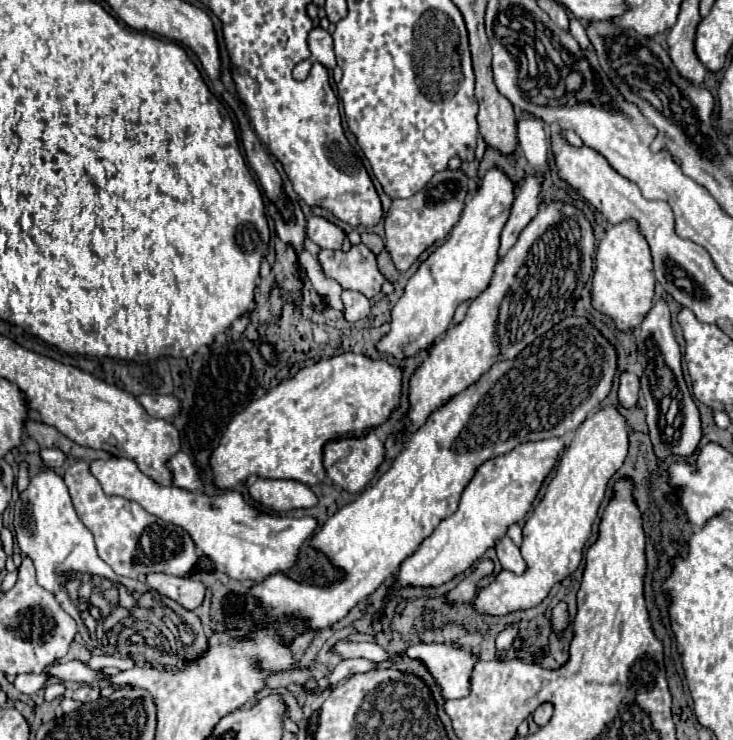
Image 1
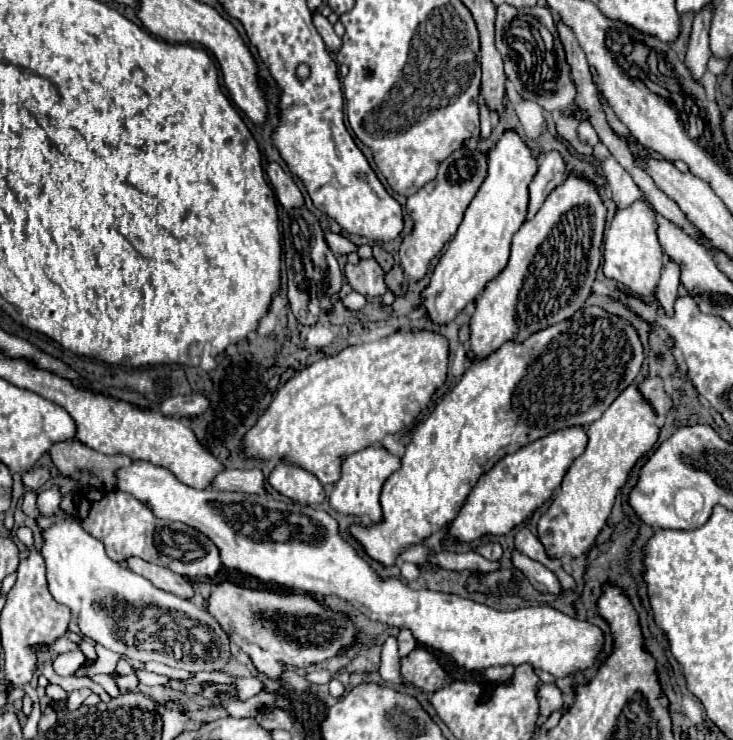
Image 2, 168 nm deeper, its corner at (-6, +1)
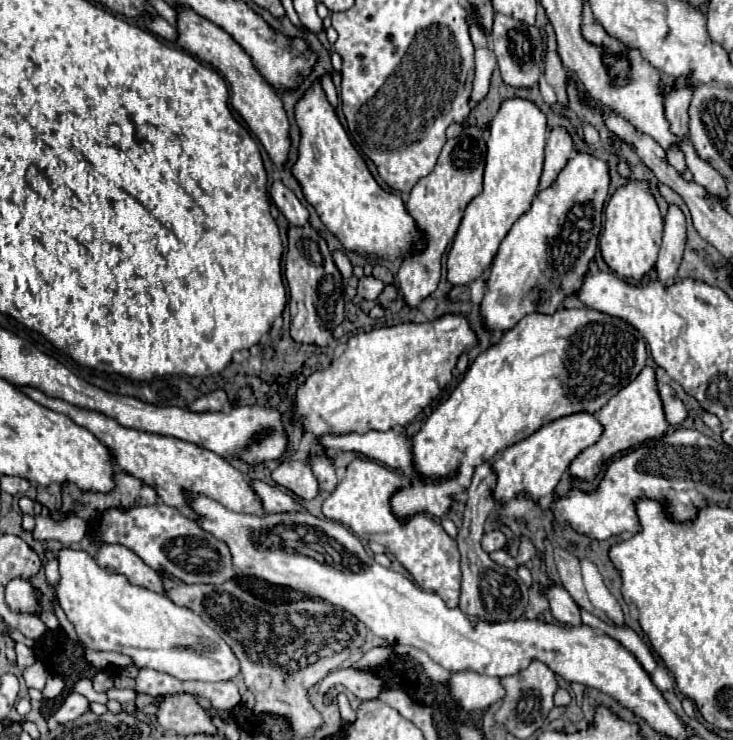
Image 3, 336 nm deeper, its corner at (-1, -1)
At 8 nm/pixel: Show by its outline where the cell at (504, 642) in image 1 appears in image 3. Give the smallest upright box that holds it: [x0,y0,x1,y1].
[449,672,503,712]

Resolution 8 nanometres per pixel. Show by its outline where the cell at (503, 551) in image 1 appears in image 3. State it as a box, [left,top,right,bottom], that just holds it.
[549,586,581,626]

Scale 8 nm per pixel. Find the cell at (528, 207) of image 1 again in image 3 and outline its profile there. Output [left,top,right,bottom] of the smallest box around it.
[539,126,575,190]

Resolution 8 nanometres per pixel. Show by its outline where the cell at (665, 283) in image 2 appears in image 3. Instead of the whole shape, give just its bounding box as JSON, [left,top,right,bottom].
[655,204,687,286]

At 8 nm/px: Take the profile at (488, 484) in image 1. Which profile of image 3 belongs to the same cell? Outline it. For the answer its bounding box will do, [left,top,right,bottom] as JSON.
[495,412,603,504]

